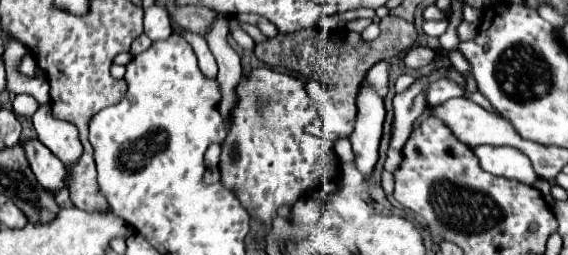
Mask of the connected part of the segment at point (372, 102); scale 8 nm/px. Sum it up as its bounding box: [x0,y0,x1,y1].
[349,81,385,177]

